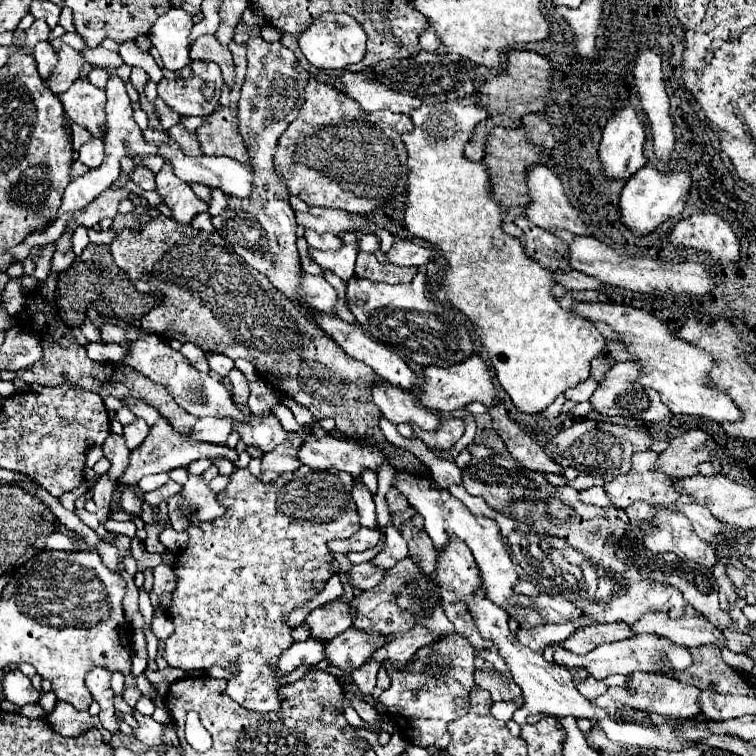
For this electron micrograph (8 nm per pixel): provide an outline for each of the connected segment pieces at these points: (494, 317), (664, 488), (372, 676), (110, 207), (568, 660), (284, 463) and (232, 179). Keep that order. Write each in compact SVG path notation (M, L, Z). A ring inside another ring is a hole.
M442 102L442 104L436 104L436 106L422 106L418 110L414 110L410 114L412 122L414 122L414 130L412 132L404 132L402 134L402 142L408 150L408 190L406 190L406 202L404 202L404 222L406 222L406 228L408 232L414 236L414 238L422 238L426 242L430 242L432 246L436 246L442 256L446 258L446 270L442 274L442 278L436 282L436 288L432 290L432 296L434 300L438 302L448 302L452 304L458 312L462 312L472 324L474 324L474 334L478 336L478 340L482 342L482 346L486 348L486 354L490 358L490 364L498 376L498 382L500 386L504 388L504 392L510 396L512 404L516 406L518 412L522 414L538 414L542 412L546 406L550 406L562 392L566 392L568 388L574 388L578 382L586 380L590 376L590 362L592 358L596 358L598 354L602 354L604 346L606 346L606 340L604 336L596 330L596 326L588 320L582 320L580 316L574 316L572 312L564 312L558 304L556 298L552 298L550 290L554 286L554 280L552 280L552 270L546 270L542 268L540 264L536 264L522 248L522 244L518 242L518 238L512 238L508 234L504 234L500 230L500 222L502 222L502 216L506 214L506 208L504 206L498 206L498 202L494 202L490 198L492 194L492 188L490 188L490 176L486 172L486 166L484 164L474 164L470 160L464 158L464 144L468 142L470 134L474 132L474 126L486 118L486 110L484 108L476 108L476 104L472 102Z
M652 450L634 454L632 468L626 474L614 476L610 482L604 484L608 500L614 508L624 510L638 500L648 504L670 506L680 498L680 494L672 486L676 480L654 470L656 456L658 454Z
M368 662L368 664L364 664L362 668L356 668L356 670L352 672L352 680L358 684L360 694L362 694L362 696L368 696L368 704L370 704L374 710L376 710L376 700L372 698L372 690L374 690L374 686L376 686L378 666L380 666L380 664Z
M120 188L120 190L104 190L102 194L98 194L98 196L78 214L78 218L70 218L70 220L68 220L66 230L70 232L70 230L74 230L74 228L78 228L78 226L94 226L94 224L98 224L102 218L114 218L114 216L116 216L118 202L124 200L124 198L128 198L130 194L134 194L134 192L130 192L130 190L126 190L126 188Z
M636 634L630 640L622 640L622 642L610 642L610 644L600 644L598 648L594 648L592 652L578 656L572 654L568 650L564 650L560 644L550 644L554 648L554 662L564 666L564 668L582 668L588 672L588 676L596 678L596 680L604 680L610 674L632 674L636 670L642 672L662 672L662 664L666 664L670 670L684 670L692 664L692 656L684 646L672 644L670 640L656 636L656 634Z
M298 430L298 432L292 432L290 438L278 446L276 450L272 452L266 452L261 460L261 467L263 471L276 470L276 472L294 472L296 468L302 466L302 462L296 458L294 452L298 452L298 446L302 442L302 438L308 436L308 430Z
M144 130L142 132L144 140L150 144L158 146L158 156L162 156L166 162L170 162L170 166L174 168L174 174L184 180L184 182L198 182L204 186L214 186L220 188L226 196L236 196L236 198L248 198L252 192L252 174L248 170L248 166L238 164L238 160L234 158L222 158L222 156L200 156L200 158L188 158L180 146L176 142L172 142L168 138L166 132L156 132L156 130Z

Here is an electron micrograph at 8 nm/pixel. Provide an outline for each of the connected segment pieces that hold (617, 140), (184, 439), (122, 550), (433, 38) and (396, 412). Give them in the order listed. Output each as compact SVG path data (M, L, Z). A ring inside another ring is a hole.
M626 104L624 110L620 110L606 124L600 146L598 146L598 158L602 162L604 176L608 176L610 180L624 180L624 182L632 178L646 164L642 148L644 148L644 124L640 122L636 110L632 110L632 106Z
M162 418L158 424L154 424L150 428L150 434L144 440L144 444L130 454L130 464L128 464L124 476L118 482L122 486L136 486L142 476L158 474L158 472L170 472L170 470L174 470L178 466L186 468L192 460L200 460L200 458L228 458L228 460L236 460L238 452L232 450L232 448L228 448L228 446L216 446L216 444L196 442L196 440L192 440L188 436L182 436L182 434L178 434L170 426L170 422L166 418Z
M116 534L116 540L114 540L114 546L116 546L116 550L118 550L118 564L120 564L120 568L124 568L124 556L128 554L128 550L130 550L130 538L128 536L124 536L124 534Z
M424 30L422 34L418 34L418 46L422 52L446 52L438 36L430 30Z
M378 380L372 386L374 404L380 408L382 416L392 424L416 422L422 430L434 430L440 424L440 418L424 408L412 392L392 386L386 380Z

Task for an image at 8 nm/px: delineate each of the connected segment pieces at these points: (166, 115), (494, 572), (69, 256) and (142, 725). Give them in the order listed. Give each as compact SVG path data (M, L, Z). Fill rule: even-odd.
M156 98L156 110L158 110L158 114L160 114L160 122L162 122L164 128L172 128L172 126L178 122L178 118L180 118L180 114L176 114L172 108L168 108L168 106L164 106L164 104L158 106L158 98Z
M394 470L394 480L392 486L406 496L408 504L424 518L424 530L428 532L428 536L434 542L434 548L442 550L442 546L448 542L448 530L452 530L462 542L466 542L466 546L470 548L480 572L482 572L482 588L486 592L486 598L490 598L494 604L498 604L500 608L504 608L506 612L510 612L514 618L518 618L524 624L546 624L540 614L536 610L530 608L514 608L508 600L514 594L512 586L520 580L518 578L518 570L516 564L512 562L510 554L506 552L506 544L502 540L500 528L494 520L484 518L484 516L476 516L472 514L460 500L456 500L448 490L438 488L438 484L434 480L428 478L420 478L420 476L412 476L404 470ZM524 618L524 620L522 620Z
M54 252L54 260L52 260L52 270L50 272L66 270L74 262L74 258L76 256L72 252Z
M132 712L132 716L136 718L136 722L138 722L138 726L136 728L132 728L132 734L142 742L142 744L146 744L146 746L150 746L150 748L158 748L158 746L162 746L162 730L164 730L164 726L162 724L158 724L158 722L154 722L152 720L152 716L144 716L144 714L140 714L140 712Z

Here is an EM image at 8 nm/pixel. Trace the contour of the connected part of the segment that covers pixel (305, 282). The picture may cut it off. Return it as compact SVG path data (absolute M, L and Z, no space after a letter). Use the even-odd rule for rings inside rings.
M304 274L302 280L300 280L300 288L298 290L302 292L302 300L306 300L306 304L310 304L314 310L334 314L336 292L322 276Z

